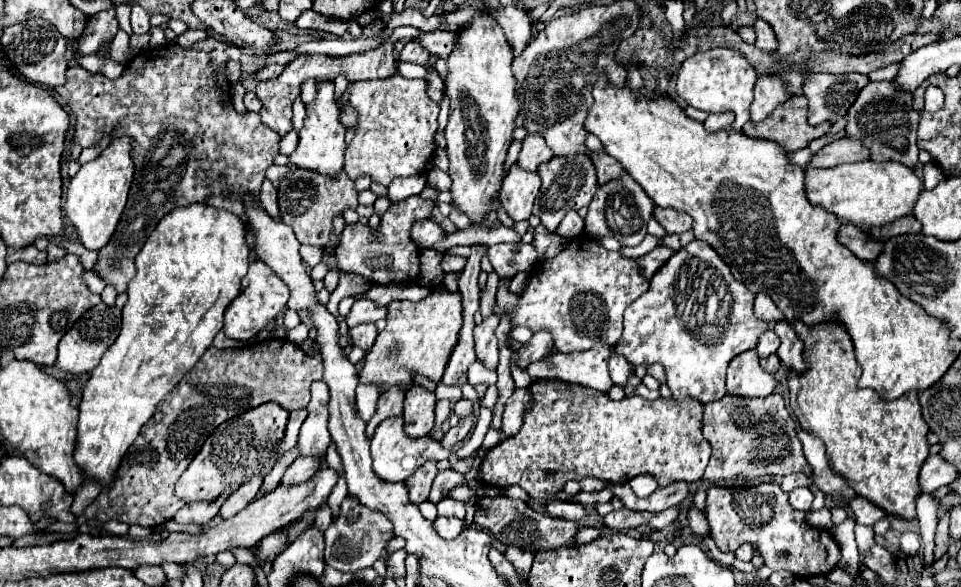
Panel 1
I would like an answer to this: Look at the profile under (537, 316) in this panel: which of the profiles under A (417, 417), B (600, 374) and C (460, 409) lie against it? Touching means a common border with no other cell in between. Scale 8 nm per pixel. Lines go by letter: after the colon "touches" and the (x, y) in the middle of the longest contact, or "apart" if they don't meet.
A: apart
B: touches (585, 350)
C: apart

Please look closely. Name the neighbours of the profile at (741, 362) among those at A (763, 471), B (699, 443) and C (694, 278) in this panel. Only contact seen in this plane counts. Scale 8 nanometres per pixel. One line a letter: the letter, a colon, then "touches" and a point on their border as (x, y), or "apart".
A: touches (749, 397)
B: apart
C: touches (728, 365)

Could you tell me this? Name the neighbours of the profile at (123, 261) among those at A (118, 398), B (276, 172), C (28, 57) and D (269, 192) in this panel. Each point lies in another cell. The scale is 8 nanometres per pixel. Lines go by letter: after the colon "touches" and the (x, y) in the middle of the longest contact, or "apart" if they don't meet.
A: touches (166, 214)
B: touches (266, 170)
C: touches (65, 78)
D: touches (260, 186)

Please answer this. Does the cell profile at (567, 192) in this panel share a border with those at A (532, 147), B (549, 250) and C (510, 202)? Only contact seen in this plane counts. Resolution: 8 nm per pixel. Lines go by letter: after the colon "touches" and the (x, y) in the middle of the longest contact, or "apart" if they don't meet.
A: touches (544, 163)
B: touches (547, 228)
C: touches (538, 190)

